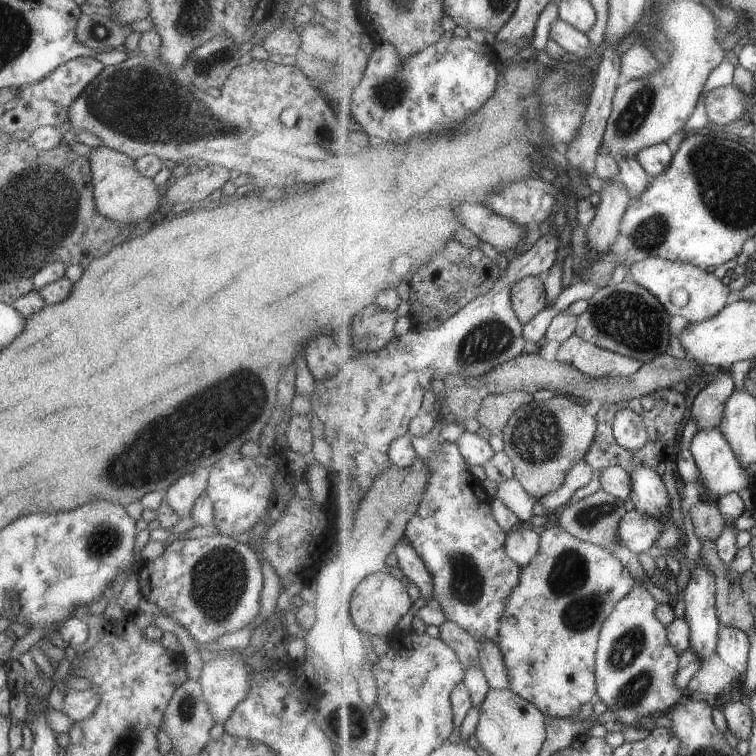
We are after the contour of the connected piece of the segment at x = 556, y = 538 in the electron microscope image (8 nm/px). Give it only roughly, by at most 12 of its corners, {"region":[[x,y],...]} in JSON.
{"region":[[560,525],[541,535],[499,645],[512,690],[575,718],[601,632],[638,585]]}

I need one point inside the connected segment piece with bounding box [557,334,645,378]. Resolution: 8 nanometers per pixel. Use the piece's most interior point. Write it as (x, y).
(598, 362)

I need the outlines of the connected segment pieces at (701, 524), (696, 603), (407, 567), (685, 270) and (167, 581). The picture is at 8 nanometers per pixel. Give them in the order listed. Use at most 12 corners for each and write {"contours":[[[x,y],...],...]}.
{"contours":[[[700,500],[690,512],[702,543],[717,542],[727,525],[718,505]],[[700,552],[685,588],[701,668],[719,652],[717,574]],[[408,538],[395,550],[401,570],[416,583],[429,605],[437,606],[435,578]],[[664,257],[629,266],[672,316],[714,318],[735,293],[716,272]],[[180,538],[136,574],[141,595],[204,644],[256,618],[250,544]]]}

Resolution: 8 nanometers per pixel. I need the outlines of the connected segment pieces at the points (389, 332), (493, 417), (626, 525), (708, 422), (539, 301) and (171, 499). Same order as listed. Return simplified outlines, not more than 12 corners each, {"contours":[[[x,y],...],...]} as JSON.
{"contours":[[[370,305],[352,330],[355,350],[386,348],[396,336],[397,311]],[[525,390],[490,394],[476,420],[502,433],[512,415],[534,399]],[[638,509],[621,520],[619,538],[652,552],[668,519]],[[715,370],[693,402],[698,432],[720,428],[736,392],[730,371]],[[540,275],[516,283],[513,303],[524,324],[549,308]],[[199,468],[167,489],[166,502],[189,517],[208,486],[210,469]]]}

